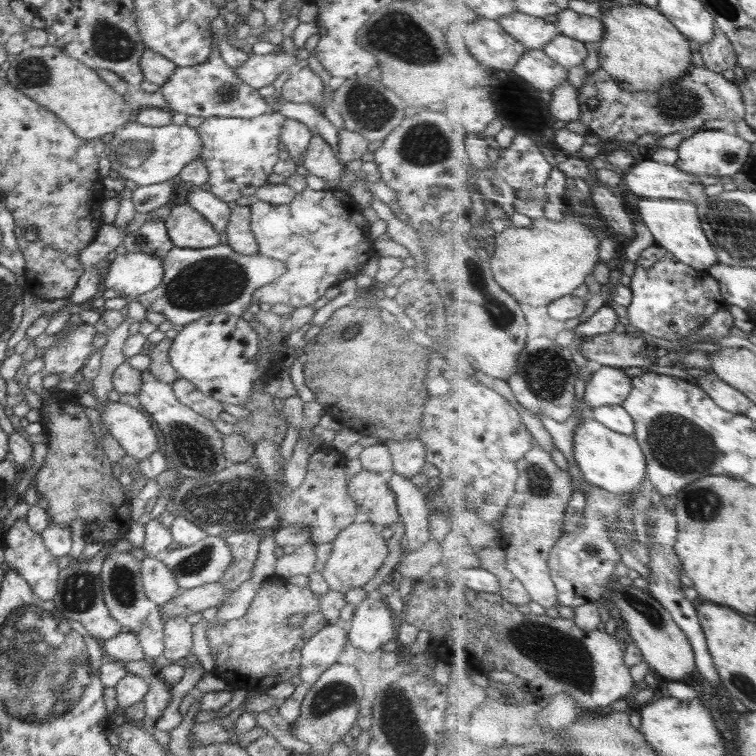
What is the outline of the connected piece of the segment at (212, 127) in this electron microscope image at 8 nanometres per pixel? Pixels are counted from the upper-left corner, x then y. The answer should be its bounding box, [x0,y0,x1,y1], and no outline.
[197,111,285,202]

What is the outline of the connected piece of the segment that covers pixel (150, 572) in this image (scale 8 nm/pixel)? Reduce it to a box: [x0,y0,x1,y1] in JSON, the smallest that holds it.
[140,558,181,604]

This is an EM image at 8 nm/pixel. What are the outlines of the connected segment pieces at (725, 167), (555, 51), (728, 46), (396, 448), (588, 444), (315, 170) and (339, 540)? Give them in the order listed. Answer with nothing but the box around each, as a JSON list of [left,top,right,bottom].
[[677,129,754,177],[543,34,590,68],[701,27,739,73],[388,440,429,479],[575,420,648,493],[303,133,344,186],[322,521,389,594]]

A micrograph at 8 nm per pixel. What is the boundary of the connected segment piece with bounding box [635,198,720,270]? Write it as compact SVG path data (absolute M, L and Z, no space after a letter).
M638 198L635 203L639 207L643 221L654 234L656 243L668 248L676 258L702 270L709 270L720 263L719 249L703 227L699 204L686 200L642 198Z

